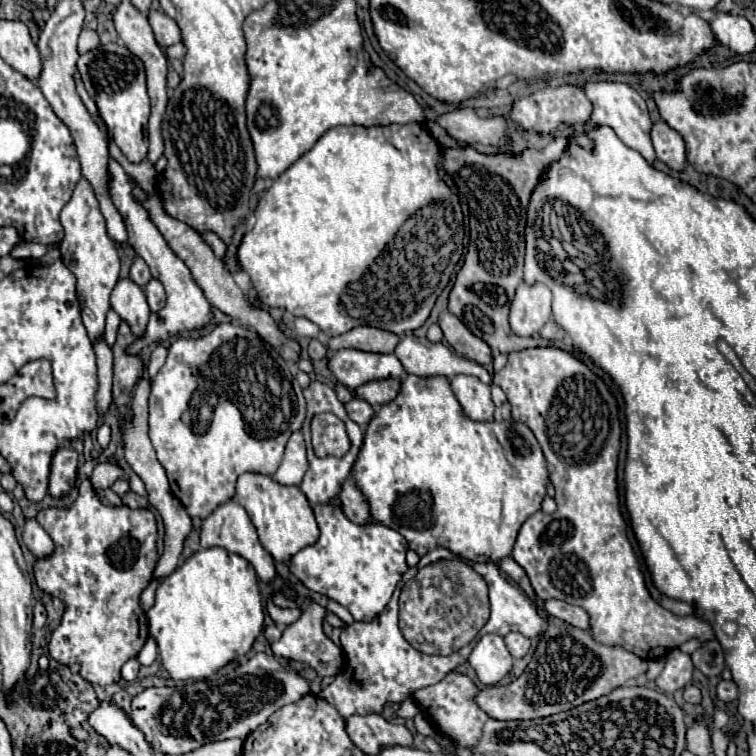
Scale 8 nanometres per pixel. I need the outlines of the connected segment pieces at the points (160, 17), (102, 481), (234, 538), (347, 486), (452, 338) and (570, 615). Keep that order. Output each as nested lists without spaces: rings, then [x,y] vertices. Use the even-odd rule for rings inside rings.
[[[150,9],[148,11],[148,23],[152,25],[154,35],[156,35],[156,41],[158,41],[160,47],[170,47],[170,45],[182,41],[180,27],[166,13],[156,11],[156,9]]]
[[[98,463],[98,465],[94,467],[92,477],[90,477],[92,485],[94,485],[94,487],[98,487],[98,489],[112,487],[112,485],[114,485],[114,481],[118,481],[118,479],[128,481],[128,477],[126,477],[124,469],[122,469],[122,467],[118,467],[118,465],[112,465],[112,463]]]
[[[230,499],[222,505],[218,505],[204,521],[202,521],[202,533],[200,533],[200,545],[206,549],[206,547],[224,547],[228,551],[234,551],[238,555],[242,555],[246,561],[252,563],[256,575],[262,579],[262,581],[272,581],[276,571],[274,571],[274,557],[260,545],[258,541],[258,535],[256,535],[256,529],[248,517],[248,513],[244,511],[244,507]]]
[[[352,477],[344,481],[344,487],[340,491],[340,501],[342,501],[342,509],[344,509],[346,517],[352,523],[362,523],[362,525],[374,523],[374,519],[370,515],[368,501],[362,495],[362,491],[358,489],[358,485],[356,485],[356,481]]]
[[[444,311],[440,313],[440,327],[444,331],[444,341],[462,357],[476,361],[480,365],[490,365],[492,363],[492,349],[484,339],[478,339],[472,335],[466,325],[452,313]]]
[[[550,599],[544,603],[548,615],[572,625],[572,627],[578,627],[578,629],[590,629],[590,615],[582,609],[582,607],[574,607],[574,605],[568,605],[564,601],[558,601],[558,599]]]

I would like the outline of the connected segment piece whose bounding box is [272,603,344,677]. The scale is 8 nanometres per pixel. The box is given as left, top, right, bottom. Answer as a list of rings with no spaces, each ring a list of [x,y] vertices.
[[[310,603],[300,619],[292,625],[288,625],[280,637],[280,641],[272,643],[272,653],[280,659],[290,659],[290,661],[300,661],[308,667],[312,667],[320,677],[326,677],[326,675],[336,675],[340,673],[342,665],[344,665],[344,655],[340,651],[340,647],[336,647],[322,631],[322,621],[326,617],[326,609],[316,605],[316,603]]]

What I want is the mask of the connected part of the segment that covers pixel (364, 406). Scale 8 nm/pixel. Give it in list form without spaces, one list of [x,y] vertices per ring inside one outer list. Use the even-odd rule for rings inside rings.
[[[352,399],[350,403],[346,403],[346,411],[348,411],[348,417],[356,421],[360,427],[366,427],[366,423],[370,423],[370,419],[374,417],[372,405],[362,399]]]

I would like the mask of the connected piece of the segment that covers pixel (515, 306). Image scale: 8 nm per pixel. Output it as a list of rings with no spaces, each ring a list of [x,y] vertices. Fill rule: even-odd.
[[[520,283],[510,309],[510,327],[516,335],[536,335],[552,317],[552,293],[544,283]]]

